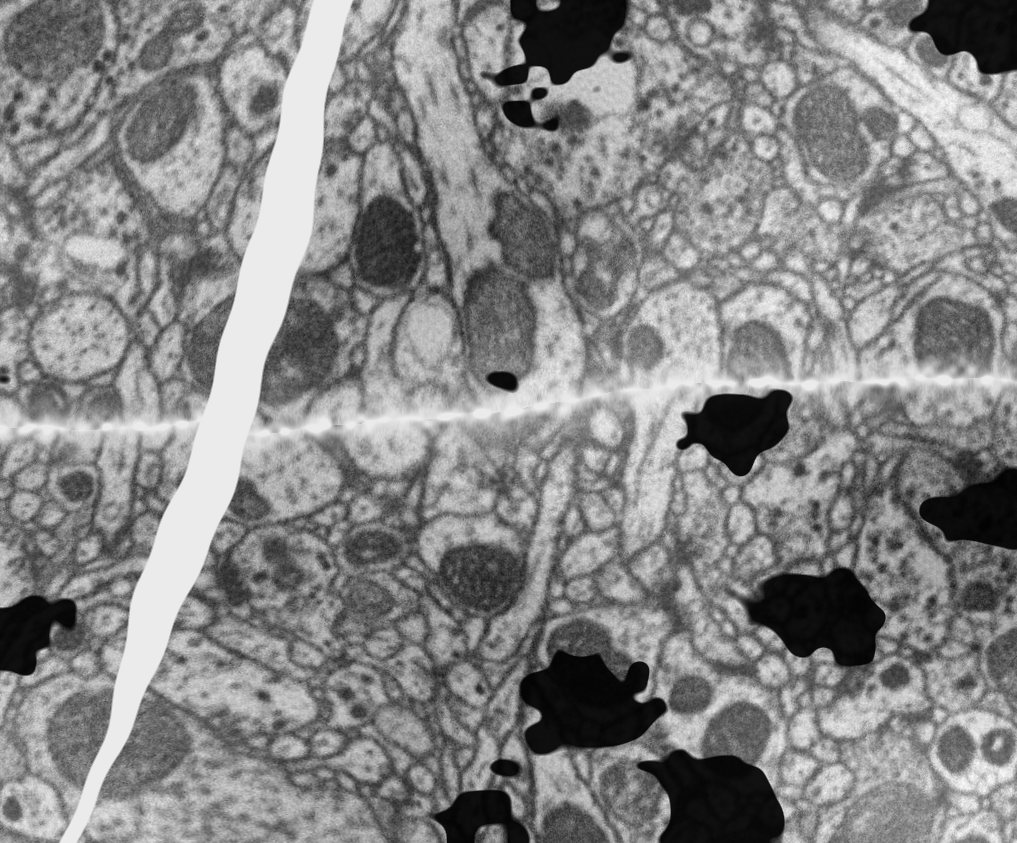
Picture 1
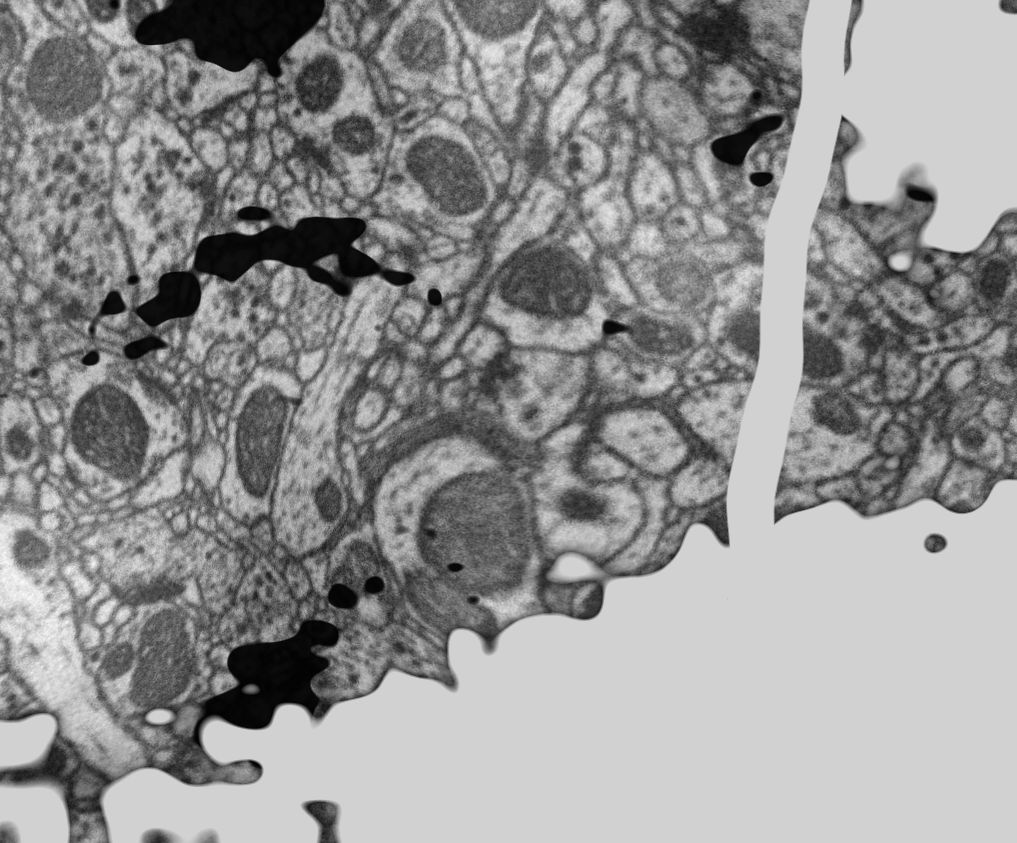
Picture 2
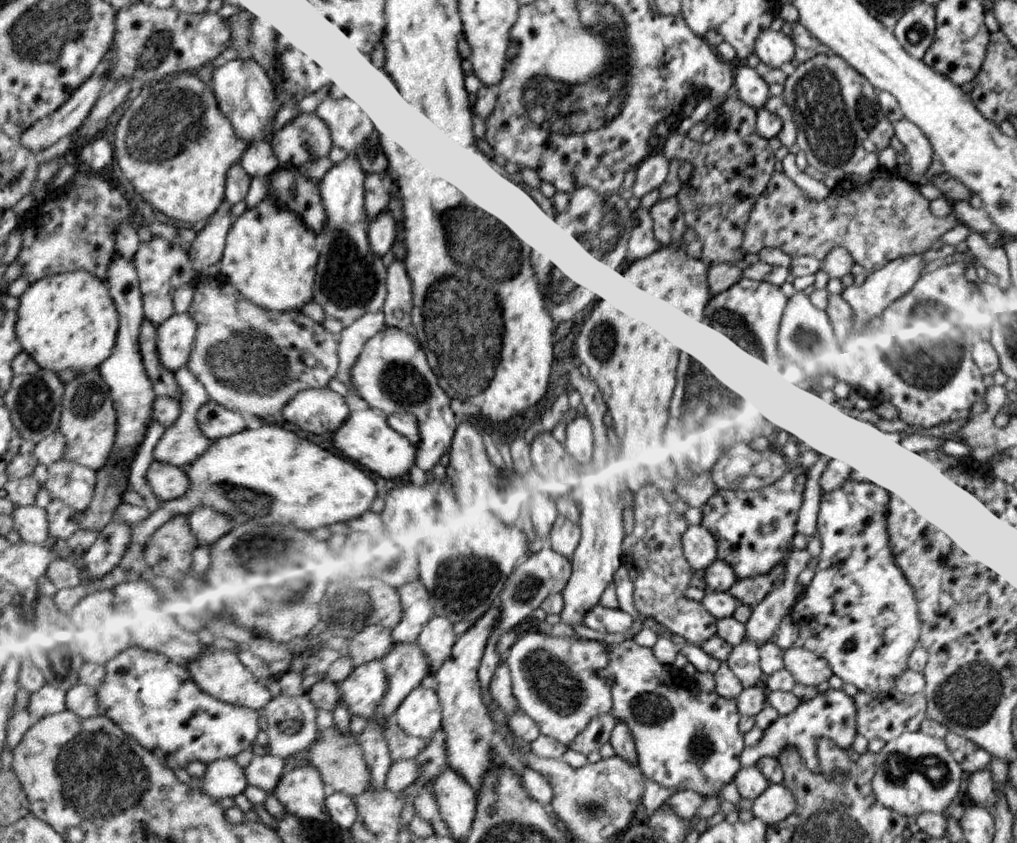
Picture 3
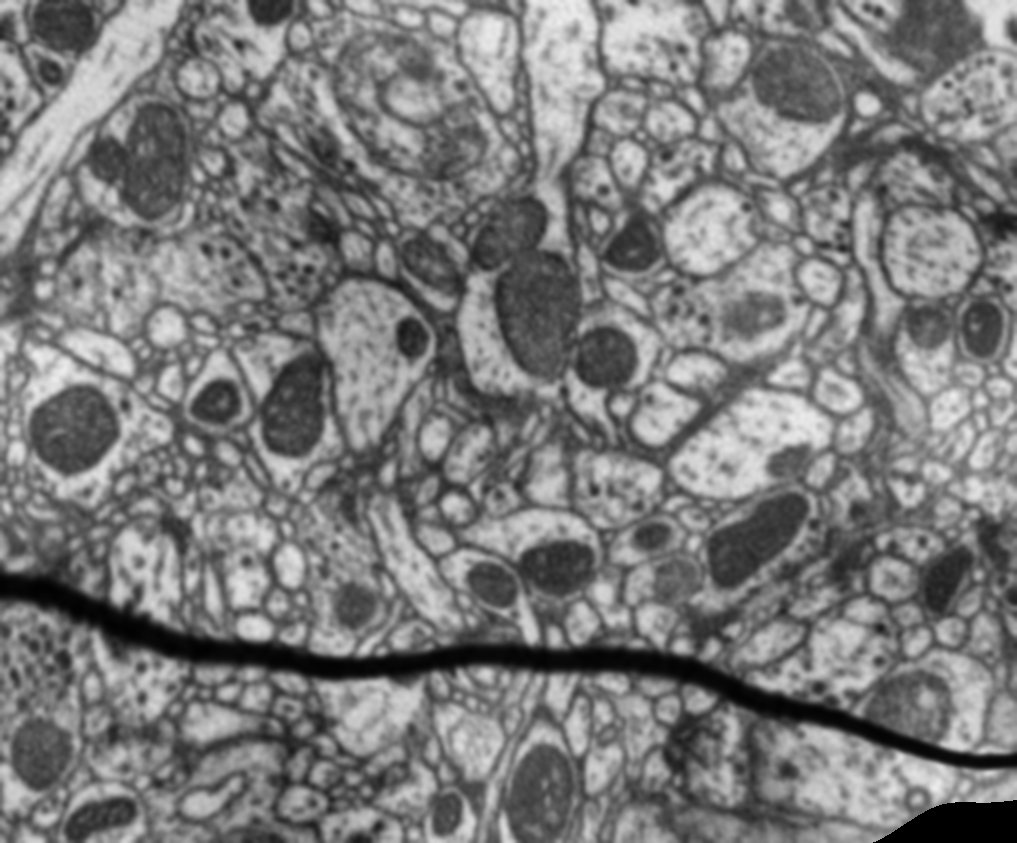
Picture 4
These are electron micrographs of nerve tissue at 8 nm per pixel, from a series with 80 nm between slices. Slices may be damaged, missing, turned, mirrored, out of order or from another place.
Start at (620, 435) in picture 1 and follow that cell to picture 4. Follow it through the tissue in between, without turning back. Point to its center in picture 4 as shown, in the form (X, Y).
(436, 436)

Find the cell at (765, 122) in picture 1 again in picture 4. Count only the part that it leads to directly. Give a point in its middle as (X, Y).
(235, 121)

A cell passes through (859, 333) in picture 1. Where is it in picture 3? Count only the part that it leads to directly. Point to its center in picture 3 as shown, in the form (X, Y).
(894, 278)

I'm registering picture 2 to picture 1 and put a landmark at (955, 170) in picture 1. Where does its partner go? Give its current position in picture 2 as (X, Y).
(74, 605)

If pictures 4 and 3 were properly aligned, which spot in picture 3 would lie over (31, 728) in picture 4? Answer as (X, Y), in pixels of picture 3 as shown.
(980, 673)

